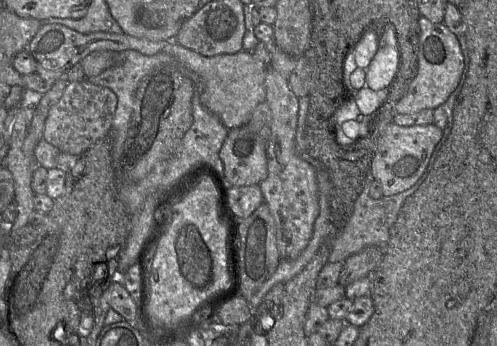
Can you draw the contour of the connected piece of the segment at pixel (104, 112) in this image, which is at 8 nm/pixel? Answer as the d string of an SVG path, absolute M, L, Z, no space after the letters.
M88 79L68 82L60 100L51 107L46 117L43 139L60 152L82 155L101 139L110 138L110 151L120 140L120 130L113 126L117 97L110 89L92 84Z

